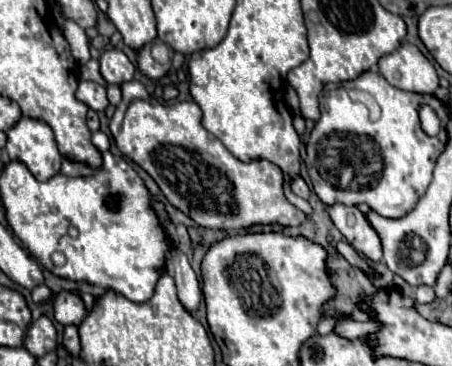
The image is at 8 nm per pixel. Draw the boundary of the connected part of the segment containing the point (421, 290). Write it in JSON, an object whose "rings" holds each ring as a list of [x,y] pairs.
{"rings":[[[422,284],[422,286],[416,286],[416,294],[414,294],[414,298],[416,298],[418,302],[426,304],[426,302],[432,302],[432,300],[436,298],[436,294],[434,294],[434,288],[432,288],[432,286]]]}

